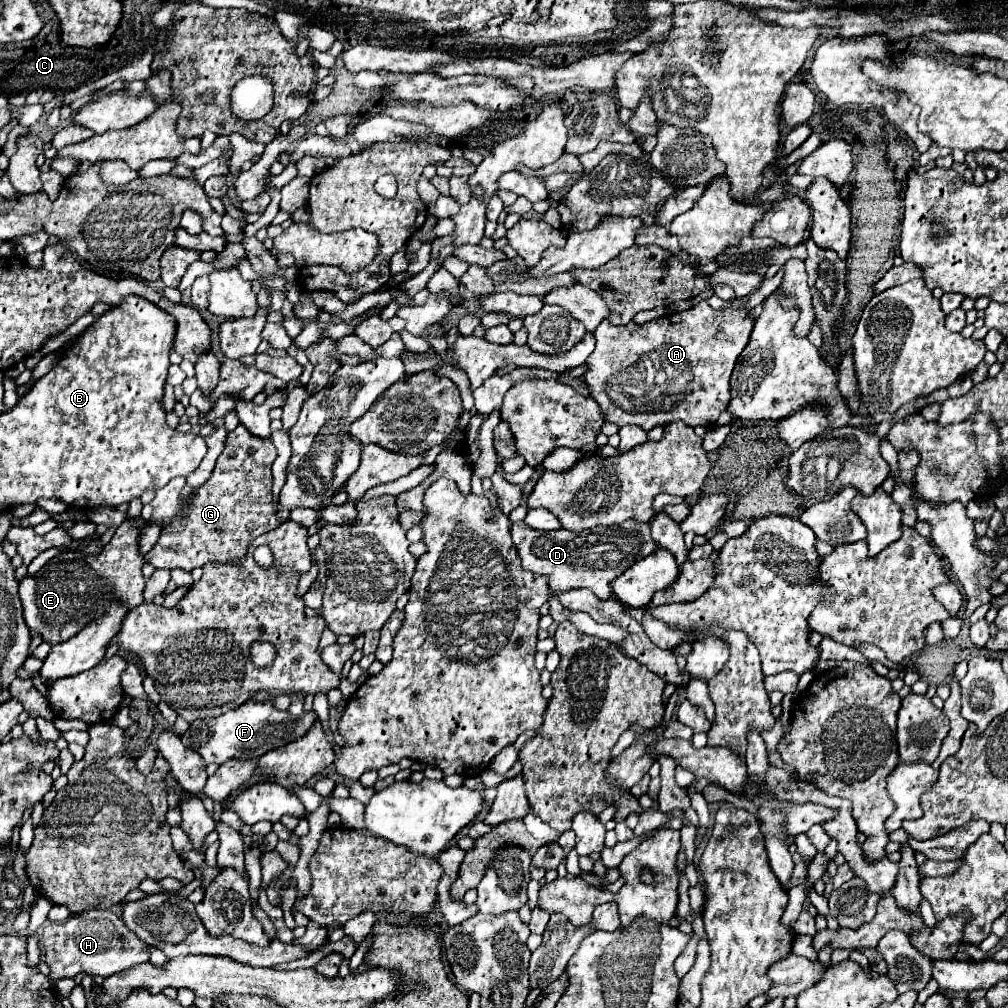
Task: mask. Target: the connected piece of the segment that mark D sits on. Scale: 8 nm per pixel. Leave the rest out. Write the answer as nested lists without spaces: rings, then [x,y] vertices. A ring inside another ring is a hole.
[[[632,520],[622,522],[620,526],[598,526],[582,532],[570,532],[564,528],[540,532],[526,526],[526,522],[514,522],[510,524],[510,536],[522,560],[522,568],[546,576],[552,594],[588,588],[600,600],[608,600],[612,596],[610,582],[618,574],[656,550],[656,542],[650,538],[650,524]]]

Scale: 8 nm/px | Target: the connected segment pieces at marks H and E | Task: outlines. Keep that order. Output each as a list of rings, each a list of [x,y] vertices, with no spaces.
[[[88,910],[82,914],[72,914],[62,924],[56,922],[46,926],[40,942],[44,946],[44,962],[48,964],[50,978],[54,980],[74,978],[80,972],[106,978],[150,960],[148,946],[132,936],[132,932],[112,910]]]
[[[126,520],[98,558],[88,558],[80,552],[60,552],[36,576],[26,576],[20,582],[18,594],[28,628],[42,632],[46,642],[58,644],[104,614],[112,600],[120,600],[128,608],[140,606],[146,586],[146,578],[142,576],[144,558],[140,554],[140,534],[142,526]]]

